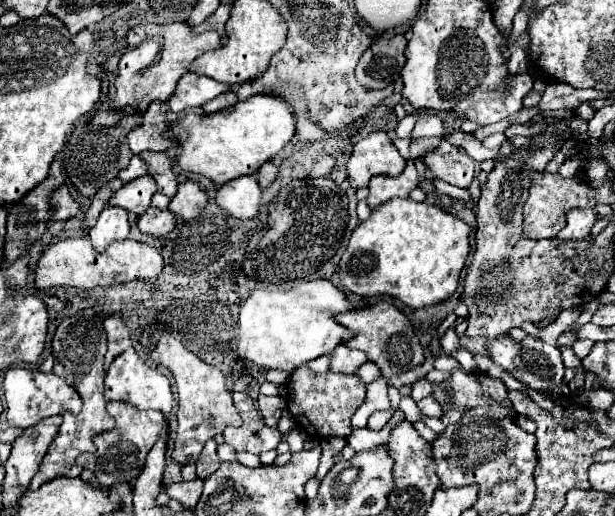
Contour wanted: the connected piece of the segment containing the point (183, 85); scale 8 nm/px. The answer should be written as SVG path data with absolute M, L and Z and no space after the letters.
M187 73L179 79L175 95L169 99L169 107L173 113L181 113L185 109L197 109L203 107L207 101L215 99L217 95L235 89L237 89L235 85L223 85L213 81L211 77Z

